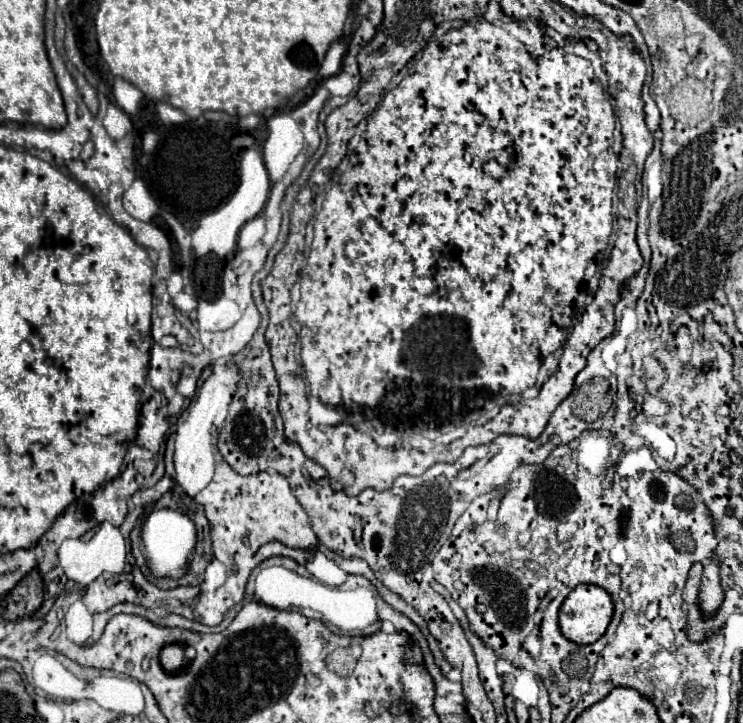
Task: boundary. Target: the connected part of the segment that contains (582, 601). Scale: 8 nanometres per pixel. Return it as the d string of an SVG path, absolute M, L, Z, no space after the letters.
M580 584L568 594L560 608L560 630L576 644L592 644L606 632L612 612L614 604L604 588Z

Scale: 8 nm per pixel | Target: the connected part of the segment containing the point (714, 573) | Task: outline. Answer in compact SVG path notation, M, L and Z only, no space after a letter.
M710 562L704 566L702 584L700 584L700 606L706 616L712 616L716 608L722 604L722 588L720 588L720 574L718 564Z

